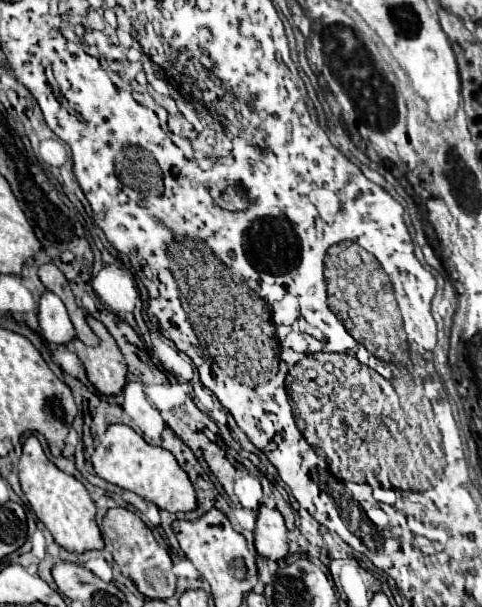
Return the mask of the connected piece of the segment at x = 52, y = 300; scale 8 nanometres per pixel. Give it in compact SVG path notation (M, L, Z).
M46 291L40 297L38 321L40 321L40 329L44 333L44 339L54 345L68 345L76 337L64 303L60 301L58 295L54 295L50 291Z

